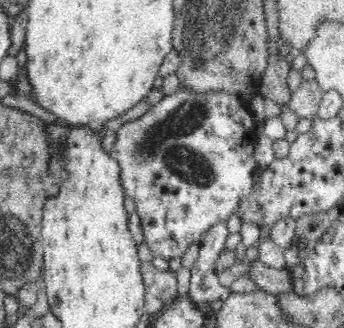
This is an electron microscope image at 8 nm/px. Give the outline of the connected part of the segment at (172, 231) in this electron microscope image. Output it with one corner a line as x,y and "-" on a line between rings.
181,85
175,93
164,95
160,102
150,107
147,113
137,119
129,120
118,129
116,141
110,150
110,154
120,163
121,179
125,193
135,201
136,212
140,217
144,231
144,242
154,255
164,257
169,261
172,258
182,257
187,246
192,242
199,243
199,237
207,232
209,228
213,227
213,225
226,223
231,209
237,207
241,197
245,197
249,193
249,189
251,189
253,174
258,167
257,162
253,158
253,148
260,136
258,129
258,121
248,109
247,102
236,93
228,89
197,91
188,85

